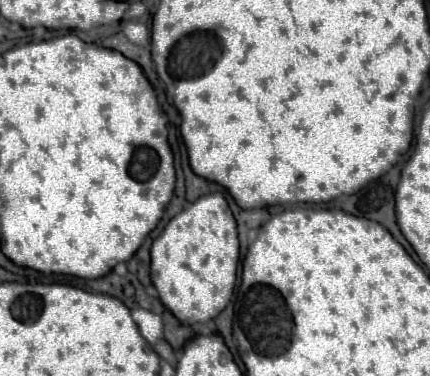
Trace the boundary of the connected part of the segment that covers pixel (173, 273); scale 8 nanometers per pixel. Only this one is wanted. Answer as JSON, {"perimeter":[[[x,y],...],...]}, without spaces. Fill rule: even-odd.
{"perimeter":[[[210,193],[196,199],[188,209],[170,219],[160,237],[152,243],[152,283],[158,289],[160,301],[182,321],[182,323],[206,323],[212,321],[230,301],[236,285],[236,269],[240,261],[240,243],[236,231],[236,219],[222,193]]]}

